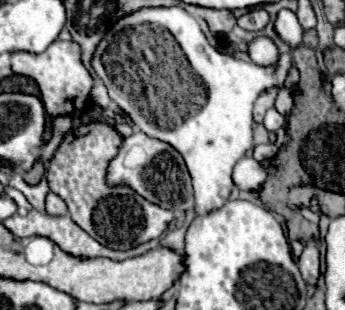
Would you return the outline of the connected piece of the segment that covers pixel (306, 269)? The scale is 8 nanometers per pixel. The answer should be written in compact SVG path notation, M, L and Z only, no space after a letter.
M310 238L298 258L298 268L302 272L302 278L316 286L316 280L320 276L320 266L318 266L318 240L316 238Z

